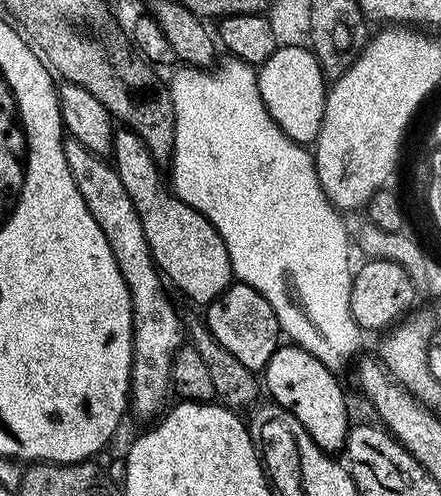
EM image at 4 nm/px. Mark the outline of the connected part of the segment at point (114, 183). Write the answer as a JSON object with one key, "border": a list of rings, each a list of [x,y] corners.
{"border":[[[74,139],[65,140],[64,150],[66,167],[70,167],[70,175],[74,175],[78,195],[86,199],[86,207],[90,207],[94,223],[102,227],[102,235],[106,235],[106,243],[110,243],[110,251],[114,251],[118,271],[122,271],[122,279],[126,279],[126,287],[132,296],[130,413],[140,421],[148,421],[144,423],[152,423],[169,408],[168,396],[171,398],[174,393],[172,364],[177,351],[185,344],[186,325],[185,322],[180,322],[180,313],[164,290],[166,281],[146,243],[142,219],[138,219],[138,211],[134,211],[130,195],[126,195],[126,187],[122,187],[122,179],[118,179],[115,165],[94,151],[82,147],[82,143]]]}

